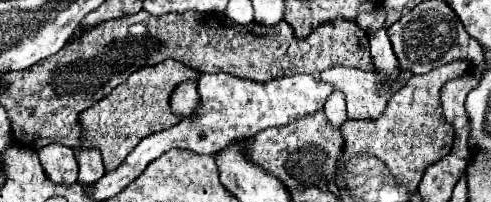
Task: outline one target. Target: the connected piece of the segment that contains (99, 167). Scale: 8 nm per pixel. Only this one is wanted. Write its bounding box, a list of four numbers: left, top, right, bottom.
[77,148,105,184]

